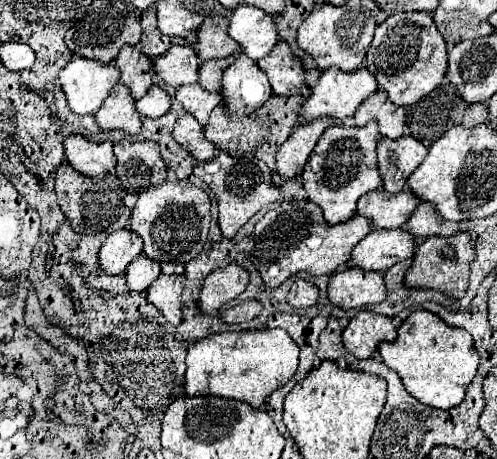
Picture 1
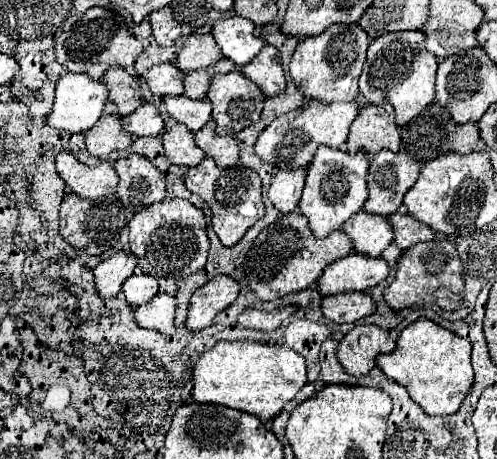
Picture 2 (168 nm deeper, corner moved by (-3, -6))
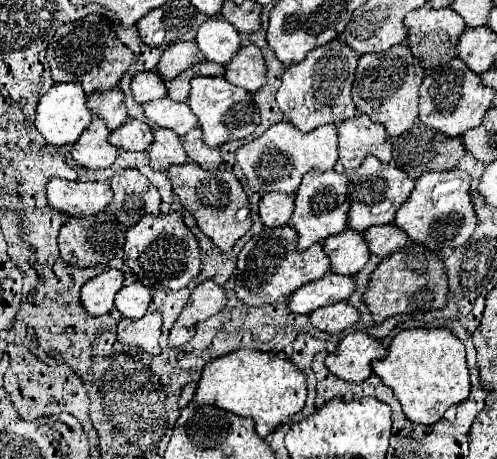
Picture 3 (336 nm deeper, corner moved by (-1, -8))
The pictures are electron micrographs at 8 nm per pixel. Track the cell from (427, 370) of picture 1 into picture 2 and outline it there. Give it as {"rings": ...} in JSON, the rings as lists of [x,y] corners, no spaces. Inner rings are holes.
{"rings":[[[418,318],[406,326],[396,340],[396,350],[390,354],[380,354],[376,364],[388,378],[402,384],[410,398],[430,416],[448,416],[458,412],[474,380],[470,342],[444,330],[428,318]]]}

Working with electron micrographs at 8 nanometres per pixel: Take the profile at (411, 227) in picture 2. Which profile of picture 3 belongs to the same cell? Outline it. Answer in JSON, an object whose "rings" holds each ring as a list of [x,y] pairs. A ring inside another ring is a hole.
{"rings":[[[394,224],[372,226],[372,228],[368,228],[362,236],[364,236],[364,240],[368,242],[370,252],[372,252],[374,256],[380,256],[380,258],[390,256],[392,252],[400,250],[400,248],[408,242],[408,236],[402,234],[402,230],[396,228]]]}

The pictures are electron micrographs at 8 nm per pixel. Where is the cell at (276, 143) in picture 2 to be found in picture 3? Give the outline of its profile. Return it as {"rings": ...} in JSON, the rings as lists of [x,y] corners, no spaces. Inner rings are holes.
{"rings":[[[278,122],[270,126],[262,136],[248,142],[236,150],[236,162],[244,172],[246,184],[258,194],[284,192],[294,194],[308,172],[324,172],[334,168],[338,160],[338,128],[336,124],[326,124],[314,132],[300,132],[290,122]]]}

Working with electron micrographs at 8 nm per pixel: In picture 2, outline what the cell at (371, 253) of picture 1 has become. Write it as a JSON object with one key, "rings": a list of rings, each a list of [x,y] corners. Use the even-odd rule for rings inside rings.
{"rings":[[[348,254],[326,266],[318,280],[318,290],[324,296],[350,290],[368,290],[386,280],[388,274],[390,266],[382,256],[366,258],[364,254]]]}

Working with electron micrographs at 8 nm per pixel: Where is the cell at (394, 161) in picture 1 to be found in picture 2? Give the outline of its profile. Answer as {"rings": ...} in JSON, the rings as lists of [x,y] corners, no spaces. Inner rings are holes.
{"rings":[[[378,152],[368,170],[370,196],[364,204],[366,212],[372,214],[394,214],[408,188],[416,182],[420,174],[420,164],[404,152]]]}

